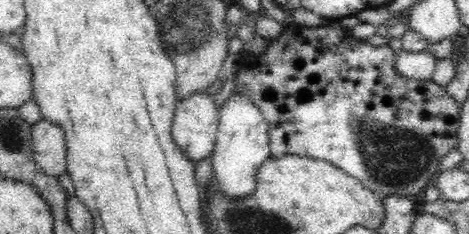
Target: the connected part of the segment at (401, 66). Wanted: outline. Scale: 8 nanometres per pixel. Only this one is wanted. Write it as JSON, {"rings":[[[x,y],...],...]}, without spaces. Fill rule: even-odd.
{"rings":[[[401,47],[394,53],[395,69],[405,77],[421,81],[433,79],[437,60],[427,49],[409,51]]]}

